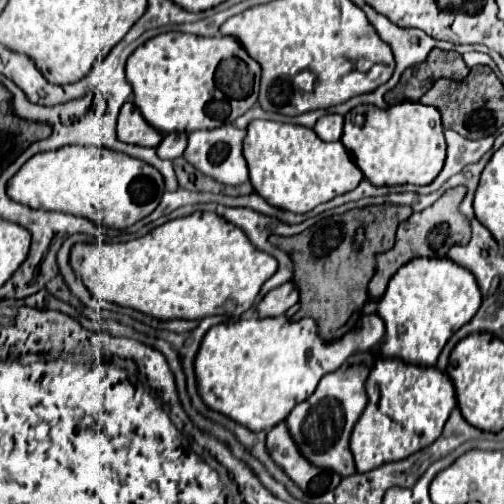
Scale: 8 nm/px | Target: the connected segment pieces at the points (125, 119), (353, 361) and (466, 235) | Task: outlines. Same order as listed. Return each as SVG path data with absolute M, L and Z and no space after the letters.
M125 102L117 122L117 138L127 144L155 148L163 140L163 134L143 120L139 108L133 102Z
M379 346L369 350L369 353L363 356L363 360L351 357L350 362L346 361L339 370L323 376L317 390L311 394L311 398L297 404L293 412L287 416L285 422L295 442L299 444L301 454L305 454L305 458L311 464L335 470L341 476L349 476L357 470L353 454L349 450L349 436L351 436L355 422L359 420L359 416L363 414L367 406L365 380L369 378L373 356L377 356L377 352L379 352Z
M457 186L453 190L447 190L433 206L415 212L409 216L409 220L399 224L397 230L397 244L385 252L377 256L377 274L373 276L371 284L369 284L369 296L371 300L379 300L385 290L387 290L387 282L389 278L409 260L419 258L419 256L427 256L427 258L443 258L447 254L447 250L453 244L467 244L471 240L471 228L469 228L469 220L465 220L465 216L461 216L459 212L459 204L465 198L467 188L465 186Z

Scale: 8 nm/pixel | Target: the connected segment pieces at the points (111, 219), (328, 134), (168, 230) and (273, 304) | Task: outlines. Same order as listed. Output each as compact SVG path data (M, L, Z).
M63 146L29 158L9 180L7 194L39 210L67 212L107 228L129 228L149 216L165 192L163 176L151 164L99 146Z
M325 114L317 120L315 132L325 142L337 142L343 134L343 116L341 114Z
M193 212L189 216L169 220L151 230L149 234L129 242L75 244L71 248L71 266L83 280L83 284L99 300L129 306L159 320L201 320L215 314L227 314L237 318L253 306L253 300L265 280L269 280L269 276L277 272L277 260L273 260L273 256L261 252L259 248L253 248L253 244L245 240L245 232L241 232L241 228L233 228L233 224L221 220L221 216L213 212Z
M285 282L281 288L271 290L265 296L265 300L261 300L261 304L257 306L257 312L263 318L267 318L267 316L281 316L297 302L299 302L299 292L297 292L295 284L293 282Z

